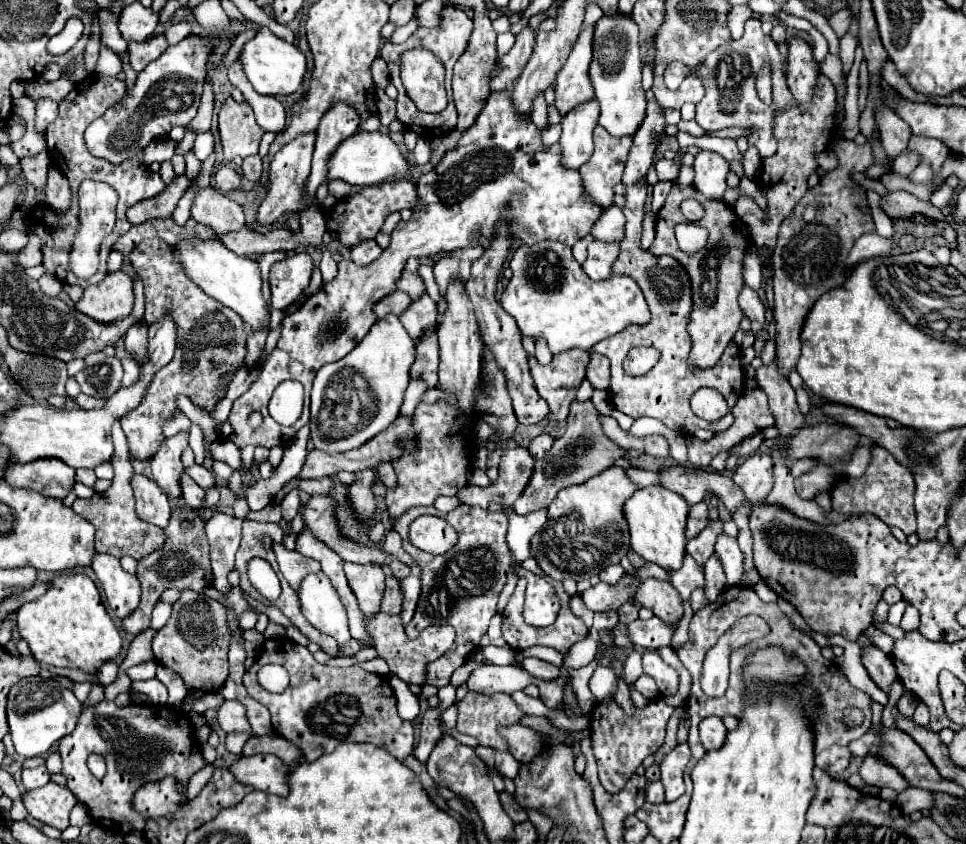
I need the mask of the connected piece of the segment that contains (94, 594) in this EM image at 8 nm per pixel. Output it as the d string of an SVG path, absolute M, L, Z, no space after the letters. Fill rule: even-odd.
M85 574L55 576L47 594L17 610L17 628L39 662L55 668L79 668L87 674L99 672L101 664L117 658L123 646L95 582Z

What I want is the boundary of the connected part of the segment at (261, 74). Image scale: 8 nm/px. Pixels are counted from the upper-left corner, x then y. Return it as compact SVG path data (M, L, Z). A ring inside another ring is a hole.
M261 28L261 32L257 32L255 38L251 38L243 46L239 58L241 58L243 70L249 78L249 82L253 84L253 88L267 96L289 96L289 94L297 92L305 78L305 72L307 72L305 54L295 44L289 44L289 42L277 38L269 28Z

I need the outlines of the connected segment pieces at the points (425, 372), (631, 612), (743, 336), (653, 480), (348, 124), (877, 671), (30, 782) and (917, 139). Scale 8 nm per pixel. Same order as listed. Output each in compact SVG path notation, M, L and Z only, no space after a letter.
M425 332L421 342L417 342L417 358L411 368L411 378L423 378L429 388L437 384L437 366L439 366L439 344L437 332Z
M629 602L623 604L623 606L617 610L617 613L619 621L624 624L628 624L629 622L633 622L639 618L639 609Z
M745 318L745 320L741 322L741 328L739 328L739 332L735 334L733 342L735 342L739 348L749 348L749 346L753 346L753 340L755 340L755 336L753 336L753 332L751 332L751 324L749 324L749 320Z
M627 470L627 474L635 480L635 484L639 486L659 486L661 480L659 480L659 474L657 472L649 472L649 470Z
M335 104L325 112L321 118L321 124L317 128L317 142L313 152L313 170L311 176L305 182L307 188L307 202L315 194L317 186L325 180L327 174L327 160L335 152L335 148L349 136L353 136L359 128L359 116L357 110L349 104Z
M869 646L863 652L863 666L867 668L867 672L873 678L873 682L885 694L889 694L893 682L897 680L897 672L893 668L893 660L889 660L889 656L883 654L877 646Z
M45 766L33 768L33 770L23 770L23 786L27 790L37 790L49 782L49 772Z
M913 136L913 138L909 140L909 150L919 152L923 162L931 162L935 172L941 168L941 164L943 164L943 162L947 160L947 156L949 156L949 148L945 148L945 144L941 144L941 140L923 138L923 136Z

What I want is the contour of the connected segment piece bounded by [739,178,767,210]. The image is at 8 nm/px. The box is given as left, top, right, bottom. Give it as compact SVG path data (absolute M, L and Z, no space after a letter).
M741 178L741 184L739 184L739 196L749 196L757 202L757 206L761 210L767 210L767 198L761 194L759 186L747 178Z

